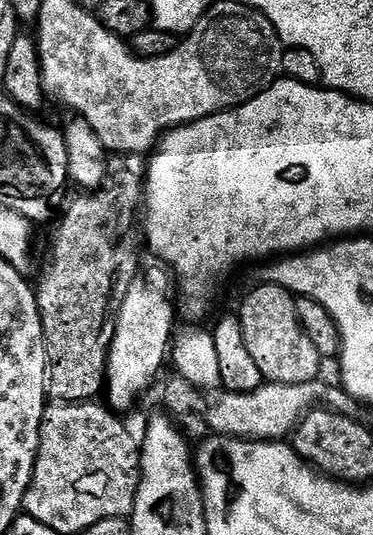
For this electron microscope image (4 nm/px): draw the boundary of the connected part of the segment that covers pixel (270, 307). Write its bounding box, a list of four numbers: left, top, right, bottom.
[238,283,321,383]

